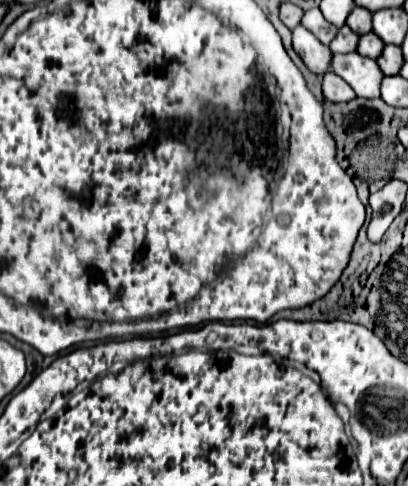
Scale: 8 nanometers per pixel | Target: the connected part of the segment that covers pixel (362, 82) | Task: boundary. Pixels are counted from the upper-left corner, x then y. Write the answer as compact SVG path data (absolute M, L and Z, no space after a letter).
M358 52L348 54L332 54L330 70L344 78L356 96L362 98L378 98L380 96L380 80L384 74L372 58L364 58Z

